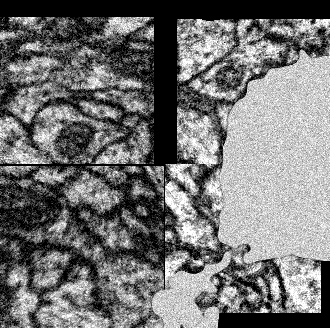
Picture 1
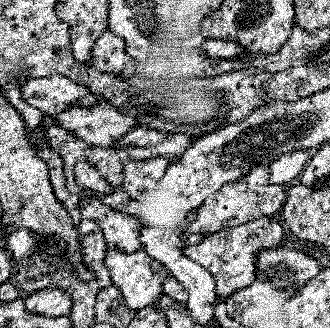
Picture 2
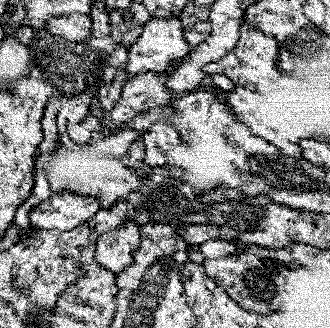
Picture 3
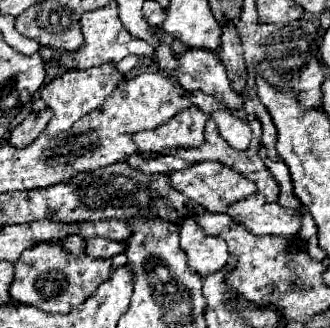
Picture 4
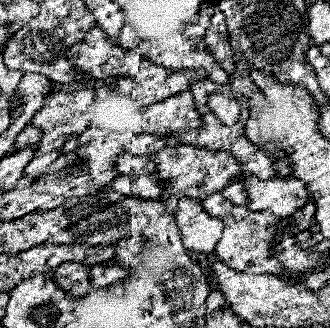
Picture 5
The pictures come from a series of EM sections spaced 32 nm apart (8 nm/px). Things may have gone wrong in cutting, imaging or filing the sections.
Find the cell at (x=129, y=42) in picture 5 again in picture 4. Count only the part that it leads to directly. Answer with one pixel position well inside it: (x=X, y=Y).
(x=152, y=10)

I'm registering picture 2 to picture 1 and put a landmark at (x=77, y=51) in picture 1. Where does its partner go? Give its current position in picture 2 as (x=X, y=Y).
(x=249, y=110)

